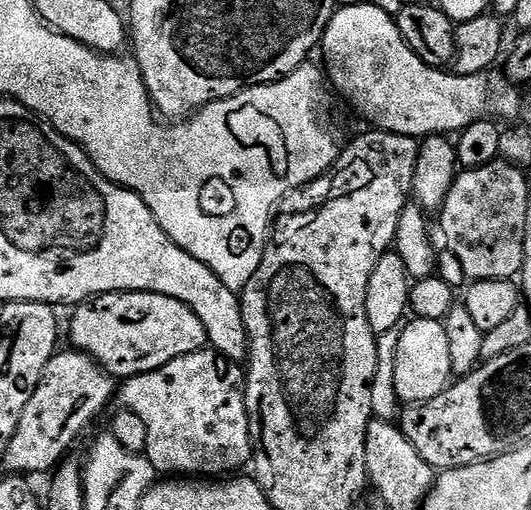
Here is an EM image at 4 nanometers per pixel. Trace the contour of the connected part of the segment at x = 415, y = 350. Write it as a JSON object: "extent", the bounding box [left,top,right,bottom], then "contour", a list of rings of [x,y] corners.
{"extent":[394,319,452,405],"contour":[[[412,319],[399,340],[396,356],[394,386],[399,401],[406,405],[423,404],[439,396],[452,379],[451,368],[449,338],[442,321]]]}

